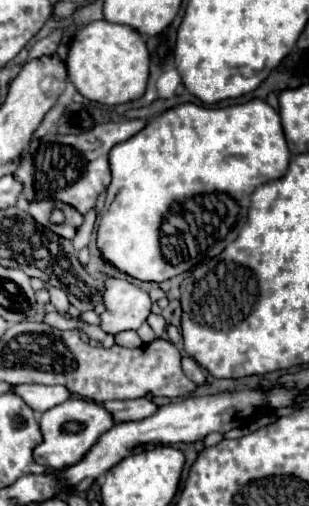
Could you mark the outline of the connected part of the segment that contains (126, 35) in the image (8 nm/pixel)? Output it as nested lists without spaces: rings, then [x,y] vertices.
[[[106,20],[90,22],[80,28],[76,32],[76,40],[72,38],[66,56],[68,78],[76,86],[76,90],[84,98],[104,106],[126,104],[130,100],[140,98],[146,90],[148,64],[150,58],[142,36],[130,26],[112,24]]]

